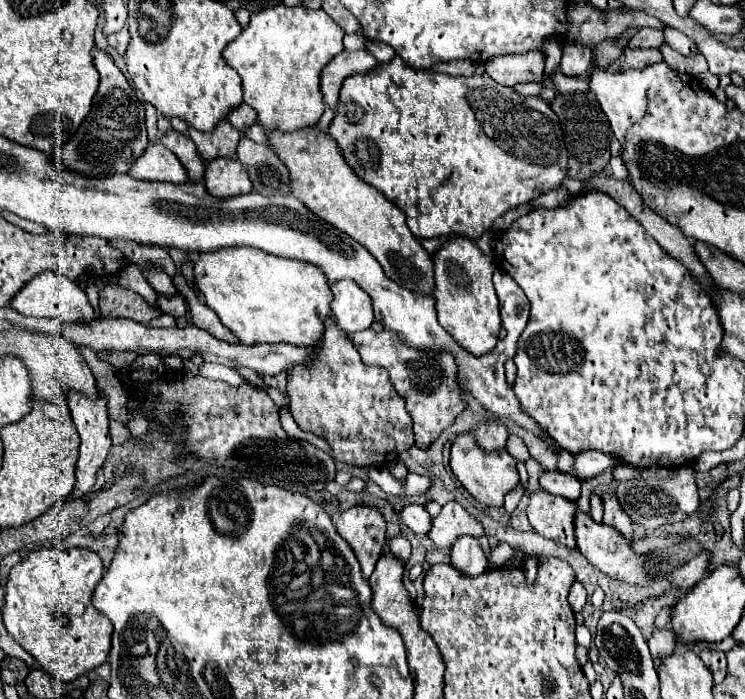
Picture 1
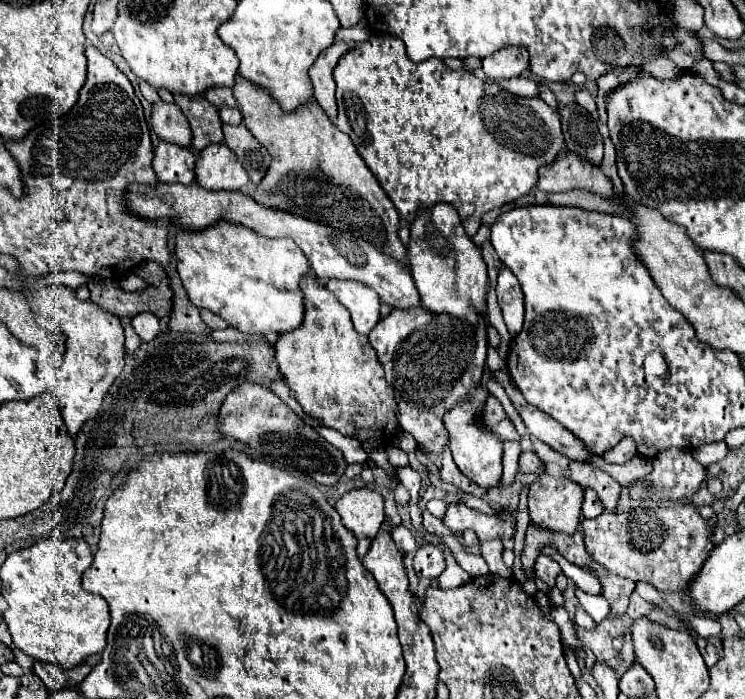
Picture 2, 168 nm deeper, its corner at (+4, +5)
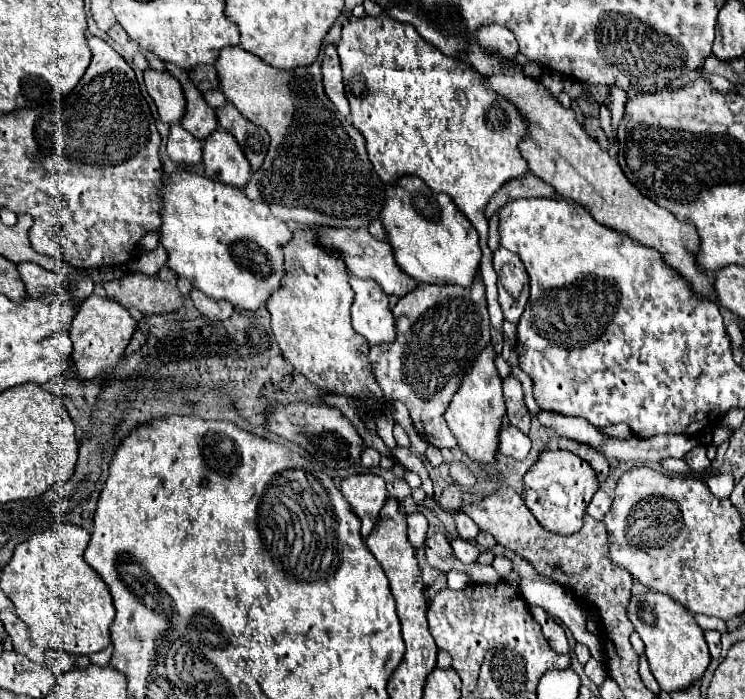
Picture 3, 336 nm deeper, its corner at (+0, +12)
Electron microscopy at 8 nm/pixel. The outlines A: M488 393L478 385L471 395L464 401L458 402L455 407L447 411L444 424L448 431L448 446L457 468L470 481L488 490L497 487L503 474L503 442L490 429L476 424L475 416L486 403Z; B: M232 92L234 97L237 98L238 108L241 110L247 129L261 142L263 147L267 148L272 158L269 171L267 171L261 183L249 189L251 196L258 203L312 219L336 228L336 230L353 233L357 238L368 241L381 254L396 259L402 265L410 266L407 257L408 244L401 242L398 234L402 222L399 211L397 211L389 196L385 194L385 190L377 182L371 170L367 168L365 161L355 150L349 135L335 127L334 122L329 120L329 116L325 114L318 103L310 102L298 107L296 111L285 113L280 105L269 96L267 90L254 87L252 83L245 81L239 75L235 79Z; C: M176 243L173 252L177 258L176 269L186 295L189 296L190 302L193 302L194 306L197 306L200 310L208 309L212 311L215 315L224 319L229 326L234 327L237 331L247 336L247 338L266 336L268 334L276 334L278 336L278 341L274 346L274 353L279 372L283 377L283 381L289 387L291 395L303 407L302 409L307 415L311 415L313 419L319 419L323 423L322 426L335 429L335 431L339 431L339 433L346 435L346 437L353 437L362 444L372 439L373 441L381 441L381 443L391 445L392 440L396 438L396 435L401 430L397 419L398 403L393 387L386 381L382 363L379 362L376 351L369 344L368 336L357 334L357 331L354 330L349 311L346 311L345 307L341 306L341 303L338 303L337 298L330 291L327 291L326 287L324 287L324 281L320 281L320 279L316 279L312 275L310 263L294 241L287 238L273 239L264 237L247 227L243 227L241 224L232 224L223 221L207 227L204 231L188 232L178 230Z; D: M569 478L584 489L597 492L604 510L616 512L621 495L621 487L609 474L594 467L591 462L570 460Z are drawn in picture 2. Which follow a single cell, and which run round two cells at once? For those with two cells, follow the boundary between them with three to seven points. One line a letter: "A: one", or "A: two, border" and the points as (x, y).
A: one
B: one
C: two, border (311, 275), (305, 276), (300, 281), (304, 303), (302, 321), (295, 328), (278, 336)
D: one

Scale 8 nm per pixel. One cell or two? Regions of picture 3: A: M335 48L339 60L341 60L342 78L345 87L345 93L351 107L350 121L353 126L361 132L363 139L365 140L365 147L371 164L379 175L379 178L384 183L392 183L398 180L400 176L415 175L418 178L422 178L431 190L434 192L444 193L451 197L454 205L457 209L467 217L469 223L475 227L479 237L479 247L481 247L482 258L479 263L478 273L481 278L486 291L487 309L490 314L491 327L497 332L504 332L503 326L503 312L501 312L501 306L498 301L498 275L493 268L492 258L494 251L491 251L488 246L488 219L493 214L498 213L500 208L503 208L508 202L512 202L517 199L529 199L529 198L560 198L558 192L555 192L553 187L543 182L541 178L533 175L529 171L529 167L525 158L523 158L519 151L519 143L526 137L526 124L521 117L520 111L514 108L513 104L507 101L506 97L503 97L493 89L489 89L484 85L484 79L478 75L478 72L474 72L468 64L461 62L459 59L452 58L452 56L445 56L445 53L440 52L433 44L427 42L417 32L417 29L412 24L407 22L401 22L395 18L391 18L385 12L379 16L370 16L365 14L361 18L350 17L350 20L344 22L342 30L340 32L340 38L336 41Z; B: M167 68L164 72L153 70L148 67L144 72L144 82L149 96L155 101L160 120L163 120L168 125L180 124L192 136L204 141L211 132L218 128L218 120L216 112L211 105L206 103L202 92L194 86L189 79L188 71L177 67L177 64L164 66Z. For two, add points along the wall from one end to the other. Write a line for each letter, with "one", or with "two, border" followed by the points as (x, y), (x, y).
A: two, border (528, 171), (521, 177), (509, 179), (488, 200), (482, 211), (488, 218)
B: two, border (166, 71), (180, 84), (185, 98), (184, 111), (179, 120), (180, 123)

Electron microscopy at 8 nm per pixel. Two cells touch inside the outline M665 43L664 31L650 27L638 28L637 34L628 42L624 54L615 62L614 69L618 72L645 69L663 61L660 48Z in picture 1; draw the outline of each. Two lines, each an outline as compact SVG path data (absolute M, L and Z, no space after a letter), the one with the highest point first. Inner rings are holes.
M638 28L637 34L628 42L628 48L645 48L660 50L666 43L664 31L656 28Z
M626 47L624 54L615 62L614 69L618 72L645 69L661 61L663 61L663 55L660 50Z

